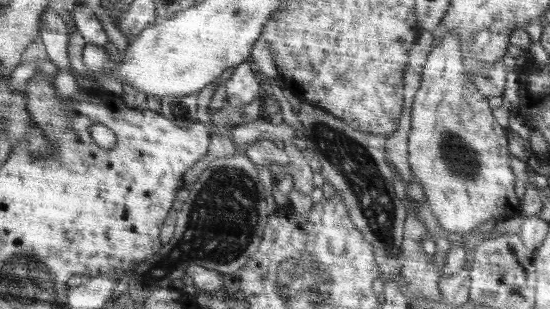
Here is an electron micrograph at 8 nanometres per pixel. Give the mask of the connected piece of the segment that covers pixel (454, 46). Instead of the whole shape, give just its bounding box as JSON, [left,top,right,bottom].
[409,32,522,234]

